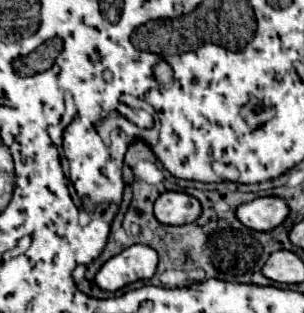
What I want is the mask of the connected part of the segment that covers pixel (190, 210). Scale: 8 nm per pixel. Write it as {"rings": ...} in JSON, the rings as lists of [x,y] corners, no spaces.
{"rings":[[[176,191],[162,193],[154,203],[154,217],[164,225],[186,225],[198,219],[200,201]]]}

